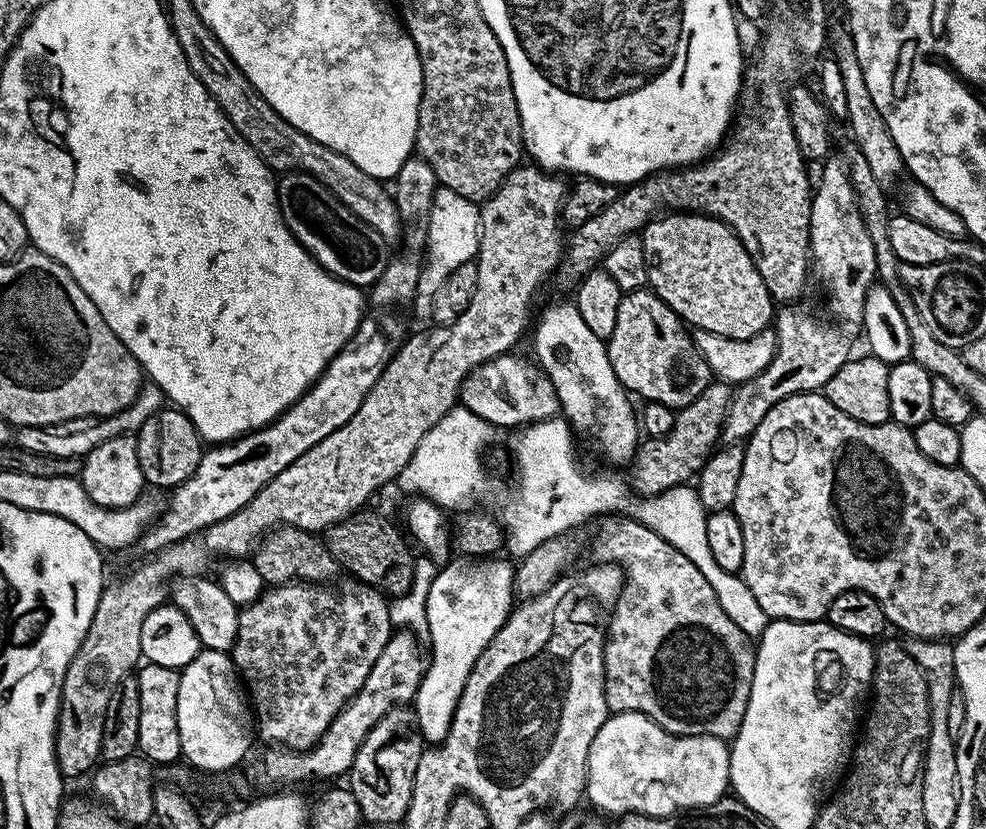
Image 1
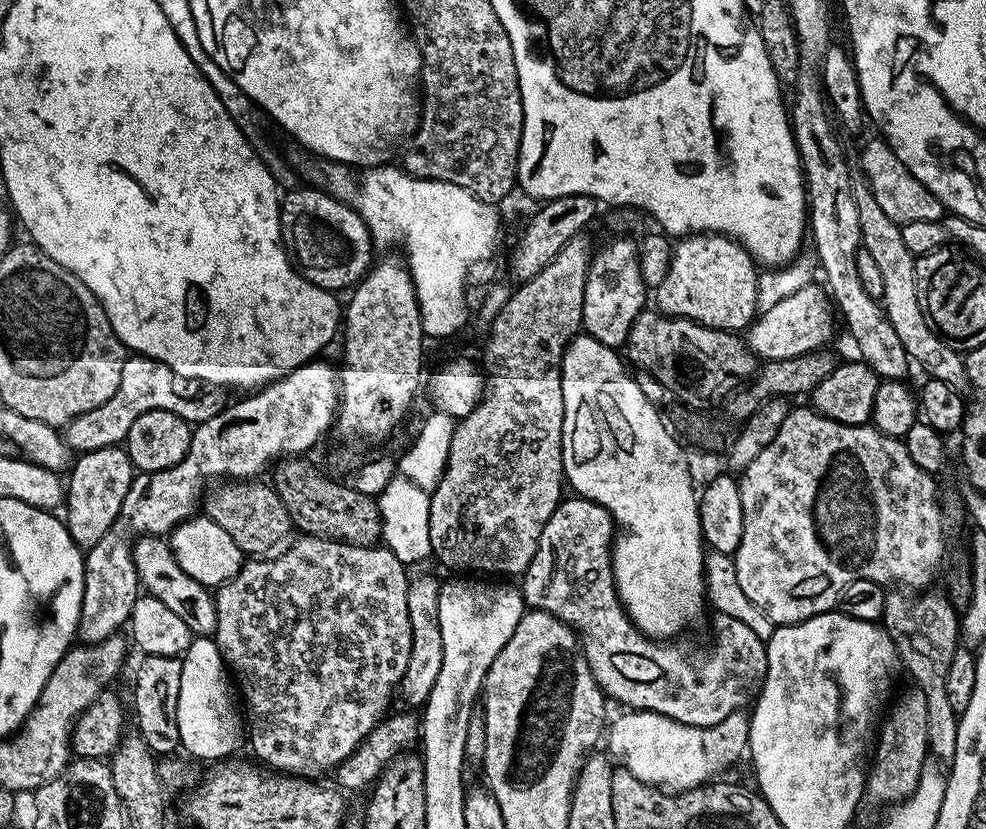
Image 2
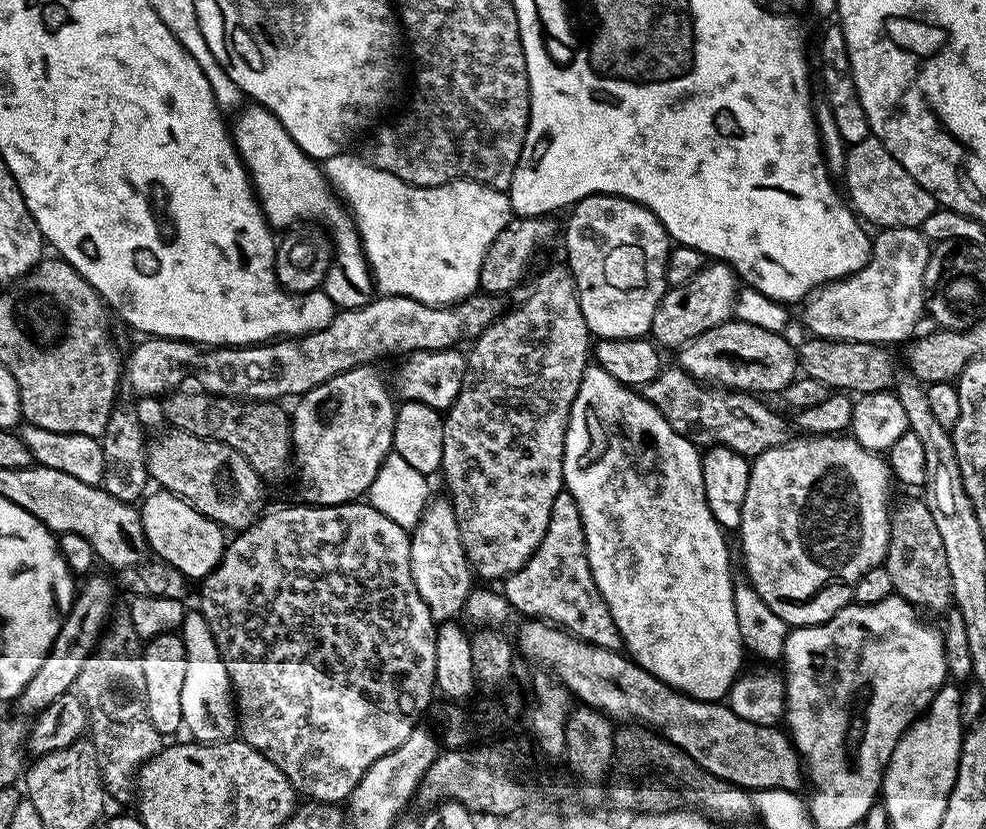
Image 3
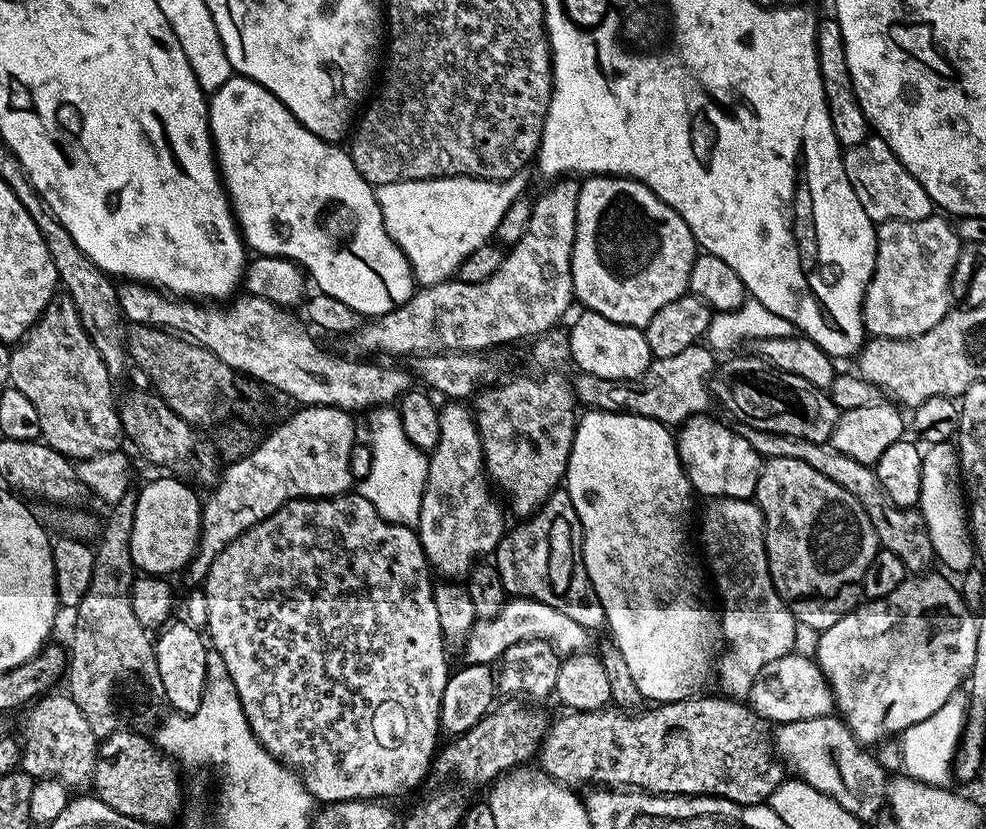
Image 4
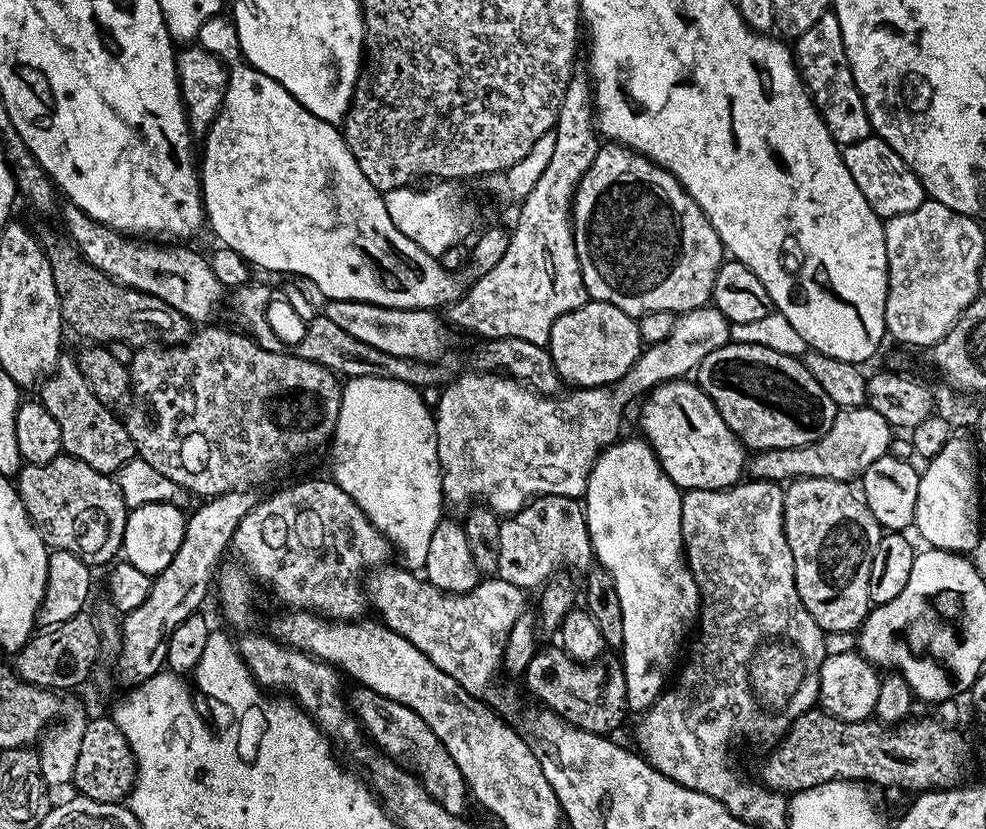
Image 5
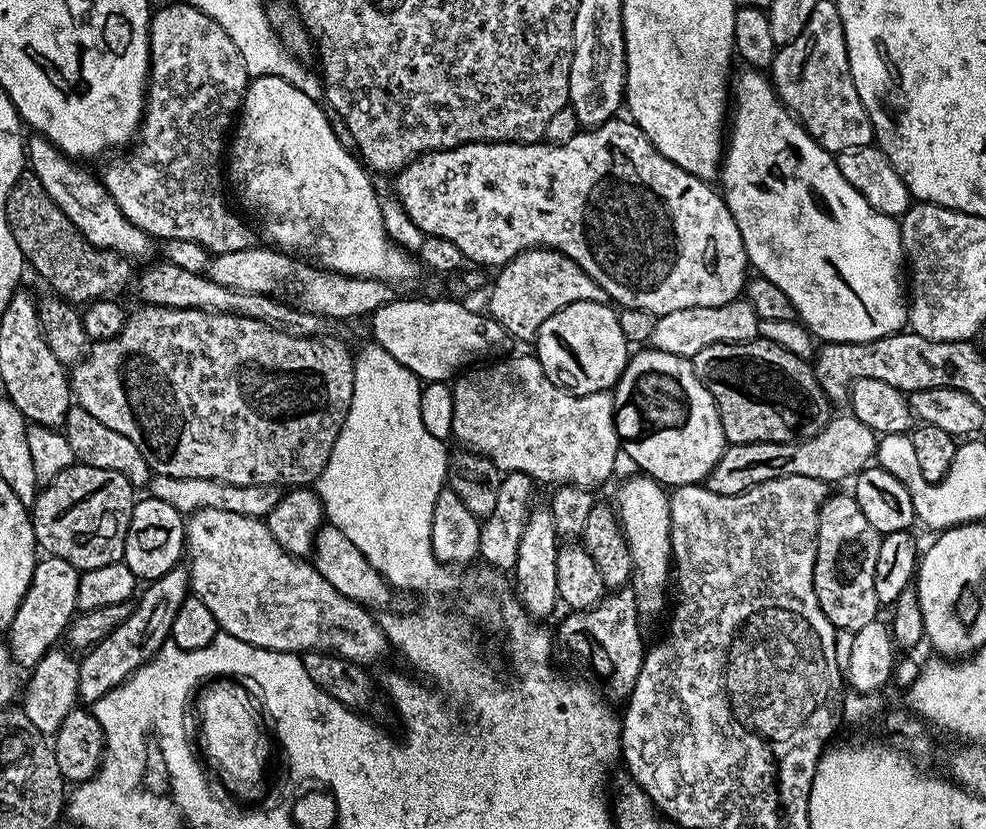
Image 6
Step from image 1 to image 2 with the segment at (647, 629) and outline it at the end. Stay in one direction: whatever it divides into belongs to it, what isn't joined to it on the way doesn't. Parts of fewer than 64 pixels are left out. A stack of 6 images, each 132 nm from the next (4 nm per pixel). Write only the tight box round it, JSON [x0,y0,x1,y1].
[522,494,768,728]

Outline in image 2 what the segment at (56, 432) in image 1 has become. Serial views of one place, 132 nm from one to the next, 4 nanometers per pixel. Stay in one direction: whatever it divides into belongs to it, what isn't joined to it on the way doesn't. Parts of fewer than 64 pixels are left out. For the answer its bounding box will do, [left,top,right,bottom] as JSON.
[62,354,200,453]

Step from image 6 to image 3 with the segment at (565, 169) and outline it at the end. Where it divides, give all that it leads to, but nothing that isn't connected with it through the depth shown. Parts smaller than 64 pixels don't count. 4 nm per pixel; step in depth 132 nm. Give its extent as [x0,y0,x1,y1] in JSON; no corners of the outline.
[562,196,670,340]

